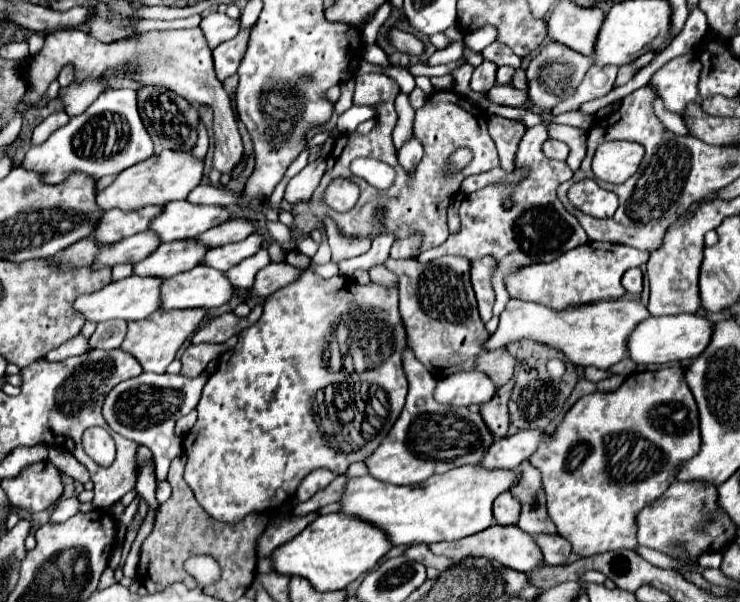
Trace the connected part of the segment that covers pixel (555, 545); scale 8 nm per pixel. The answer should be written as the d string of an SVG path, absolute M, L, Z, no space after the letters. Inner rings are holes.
M540 533L540 535L534 535L534 541L540 545L546 563L550 563L550 565L564 565L566 563L566 557L570 555L570 545L562 535Z

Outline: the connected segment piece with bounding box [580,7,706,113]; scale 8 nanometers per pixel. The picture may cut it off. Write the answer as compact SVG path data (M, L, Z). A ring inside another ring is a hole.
M696 7L696 9L688 15L686 25L684 25L684 29L680 31L680 35L670 43L670 47L668 47L666 51L662 51L658 57L654 57L654 61L652 61L646 69L642 69L642 71L640 71L632 81L628 81L626 85L612 89L612 91L604 97L582 104L580 109L582 109L584 113L596 113L598 109L607 106L612 103L612 101L616 101L616 99L620 99L620 97L626 97L626 95L630 95L632 91L636 91L636 89L640 89L640 87L646 87L646 83L650 81L650 77L652 77L668 59L674 59L676 55L682 55L682 53L690 53L704 35L706 35L706 17L704 17L704 13Z

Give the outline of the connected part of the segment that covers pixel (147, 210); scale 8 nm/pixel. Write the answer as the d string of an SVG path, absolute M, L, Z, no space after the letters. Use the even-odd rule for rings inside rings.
M156 205L136 209L136 213L120 213L118 209L112 209L100 217L90 239L94 239L98 245L108 245L112 241L120 241L124 237L146 231L148 221L152 221L160 209L162 207Z

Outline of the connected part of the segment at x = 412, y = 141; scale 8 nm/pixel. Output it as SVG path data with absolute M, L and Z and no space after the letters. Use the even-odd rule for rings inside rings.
M412 135L408 141L404 141L404 145L398 149L398 161L404 169L408 169L410 173L414 173L414 167L418 165L418 161L422 159L422 143Z

